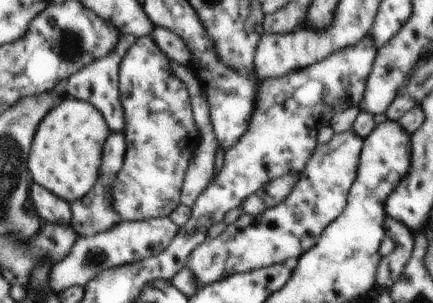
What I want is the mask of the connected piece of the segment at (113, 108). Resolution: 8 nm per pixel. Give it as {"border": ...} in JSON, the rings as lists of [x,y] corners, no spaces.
{"border":[[[123,35],[122,40],[120,40],[118,46],[116,46],[116,50],[112,52],[110,56],[92,62],[92,64],[88,64],[88,66],[84,66],[84,68],[78,70],[76,74],[73,74],[65,81],[66,95],[89,102],[96,110],[100,110],[111,132],[124,132],[124,124],[126,124],[126,122],[124,122],[124,110],[122,102],[120,102],[120,64],[122,64],[124,56],[128,54],[128,50],[132,48],[132,44],[136,42],[136,39],[136,35]]]}

